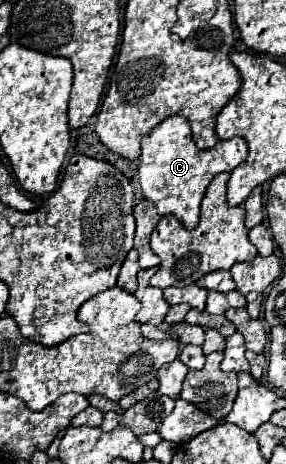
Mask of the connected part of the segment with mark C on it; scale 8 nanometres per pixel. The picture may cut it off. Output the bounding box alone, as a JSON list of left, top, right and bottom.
[139,117,247,229]

